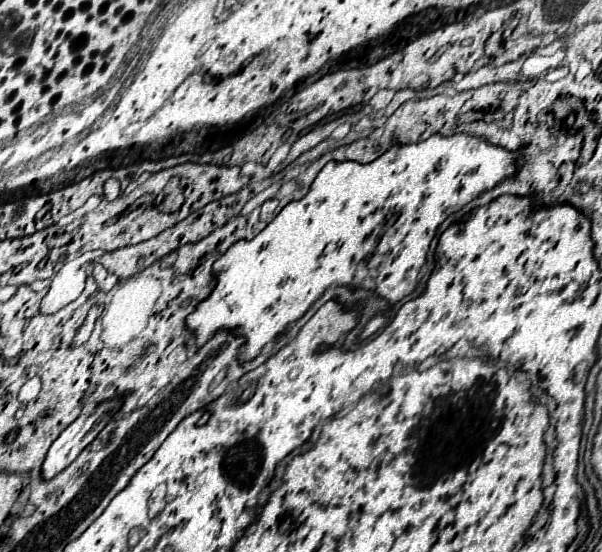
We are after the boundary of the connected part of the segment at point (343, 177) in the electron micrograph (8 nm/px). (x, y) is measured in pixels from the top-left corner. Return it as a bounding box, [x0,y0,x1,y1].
[186,134,518,360]

